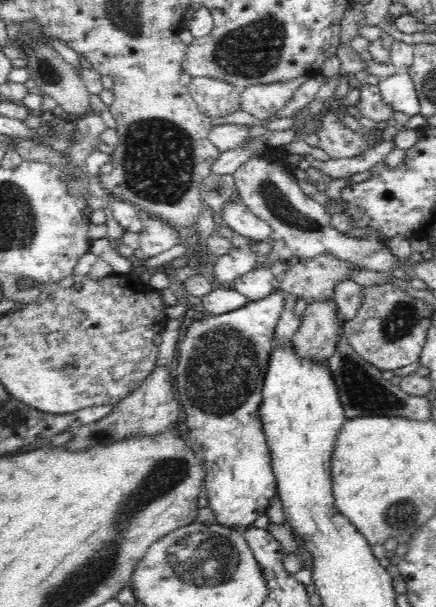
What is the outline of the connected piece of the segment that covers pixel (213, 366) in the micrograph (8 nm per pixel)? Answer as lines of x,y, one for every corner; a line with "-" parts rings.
216,286
211,293
201,297
207,316
198,316
192,321
187,327
186,337
177,343
178,365
174,377
176,399
184,407
187,429
196,439
199,447
197,453
204,462
207,507
214,512
218,524
227,528
252,525
259,515
266,514
277,495
276,478
259,417
259,406
262,403
263,378
274,347
274,327
284,311
285,296
282,290
275,289
274,294
249,302
233,286

